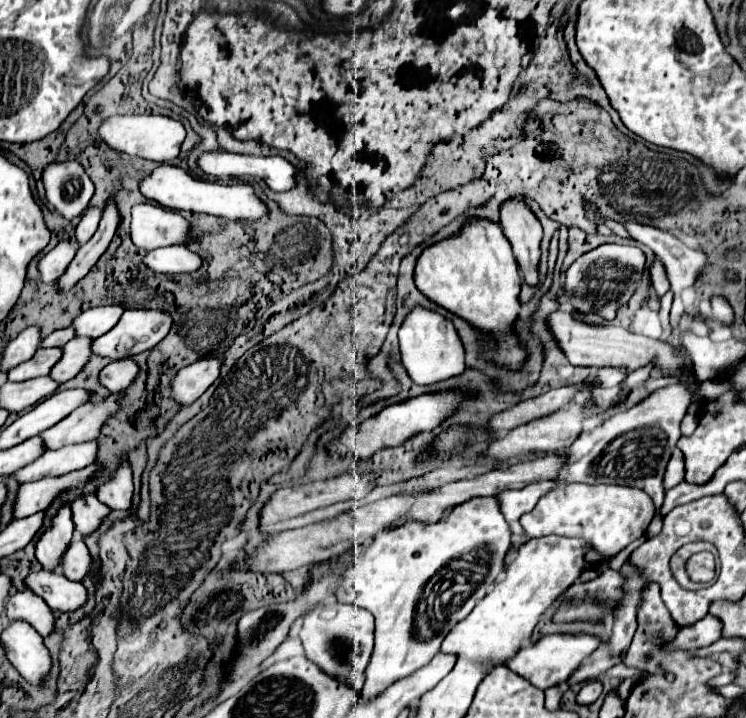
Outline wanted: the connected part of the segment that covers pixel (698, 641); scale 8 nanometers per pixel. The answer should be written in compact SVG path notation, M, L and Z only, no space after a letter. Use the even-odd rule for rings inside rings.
M707 615L703 621L697 621L693 627L679 629L677 639L673 643L669 643L669 647L681 647L681 649L709 647L721 639L721 629L723 629L721 619Z

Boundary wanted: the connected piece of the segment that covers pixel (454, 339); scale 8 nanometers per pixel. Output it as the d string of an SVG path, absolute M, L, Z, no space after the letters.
M415 305L407 313L399 329L399 347L401 347L401 361L405 363L407 373L417 385L431 385L445 377L461 375L465 369L465 347L453 321L429 307Z

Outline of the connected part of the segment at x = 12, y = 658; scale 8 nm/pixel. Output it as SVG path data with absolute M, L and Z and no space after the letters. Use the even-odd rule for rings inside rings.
M15 619L9 621L9 625L3 629L1 643L9 663L29 683L41 683L43 675L51 667L51 657L43 645L43 637L29 623Z

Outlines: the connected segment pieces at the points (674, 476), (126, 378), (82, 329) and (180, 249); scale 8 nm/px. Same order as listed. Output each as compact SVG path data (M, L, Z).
M679 449L673 451L671 455L671 461L667 465L667 471L665 471L665 479L663 479L663 485L665 489L671 489L673 485L679 485L683 481L683 475L685 475L685 469L683 469L683 455Z
M121 359L121 361L113 361L107 367L101 369L99 373L99 383L109 391L109 393L119 393L123 389L127 389L127 385L135 379L139 367L135 365L135 361L131 359Z
M107 305L107 307L93 307L83 311L73 319L73 329L77 337L89 337L97 339L109 329L113 329L123 313L121 305Z
M169 245L153 249L143 257L143 265L157 273L185 273L195 271L201 265L201 259L193 255L185 245Z

